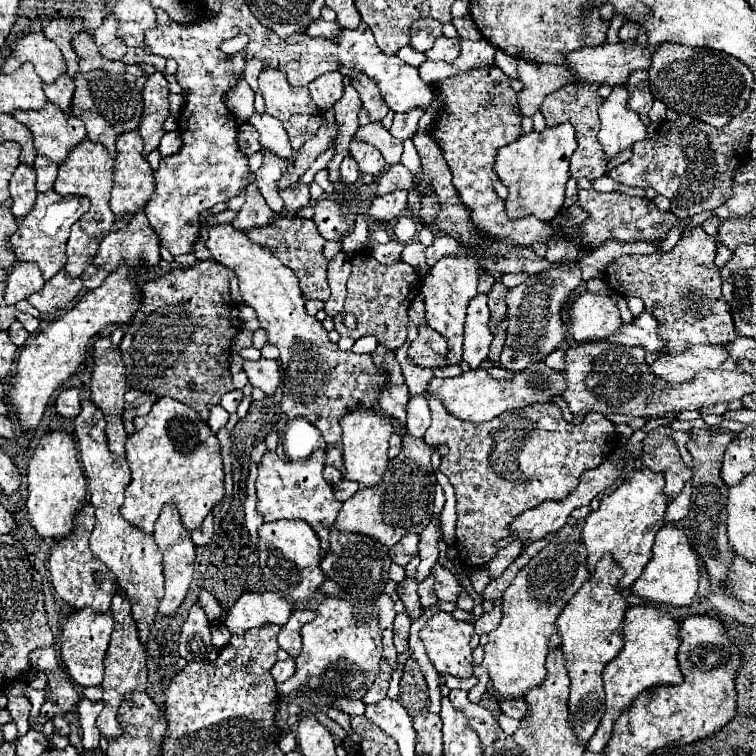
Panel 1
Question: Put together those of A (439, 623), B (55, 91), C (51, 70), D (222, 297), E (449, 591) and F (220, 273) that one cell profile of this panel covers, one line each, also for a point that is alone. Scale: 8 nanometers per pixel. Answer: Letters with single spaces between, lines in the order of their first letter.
A
B
C
D F
E

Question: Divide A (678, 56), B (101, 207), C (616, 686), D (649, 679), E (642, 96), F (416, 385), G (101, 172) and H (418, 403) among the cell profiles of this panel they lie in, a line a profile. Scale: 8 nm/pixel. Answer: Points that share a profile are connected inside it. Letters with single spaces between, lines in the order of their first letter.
A
B G
C D
E
F
H

